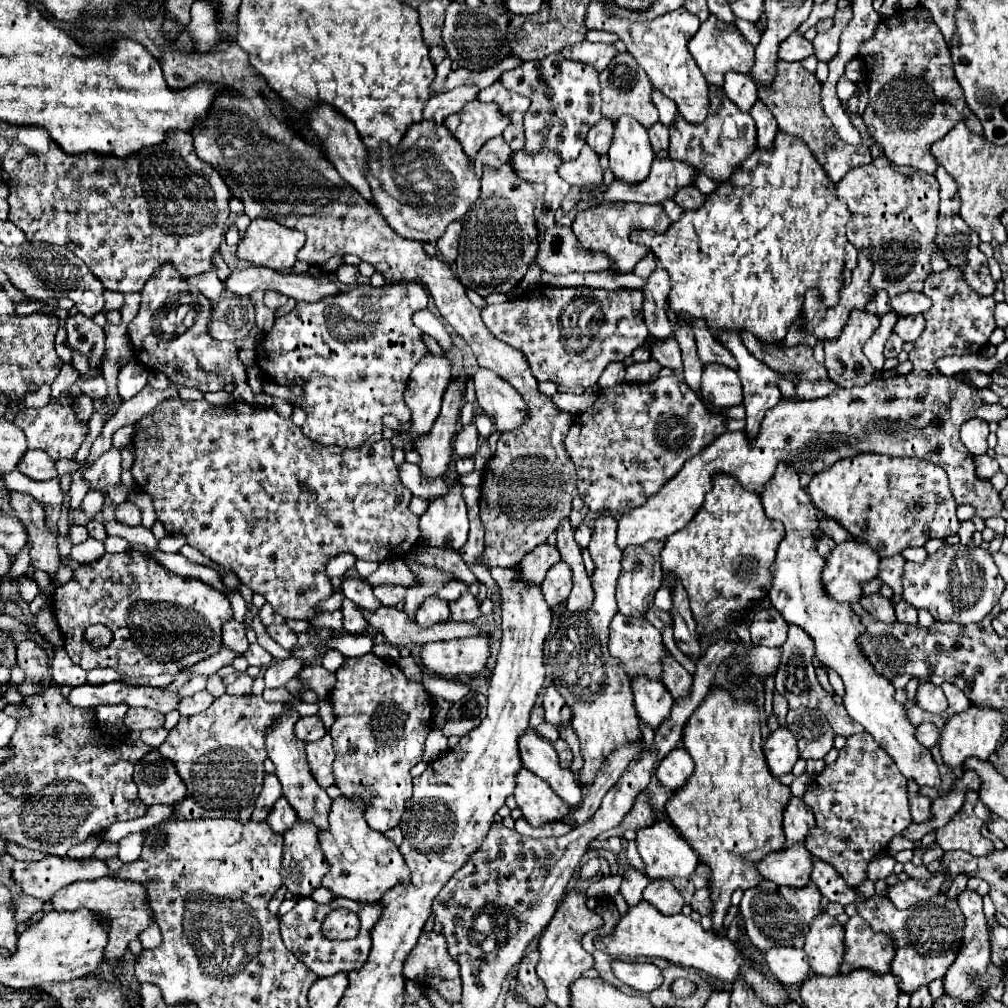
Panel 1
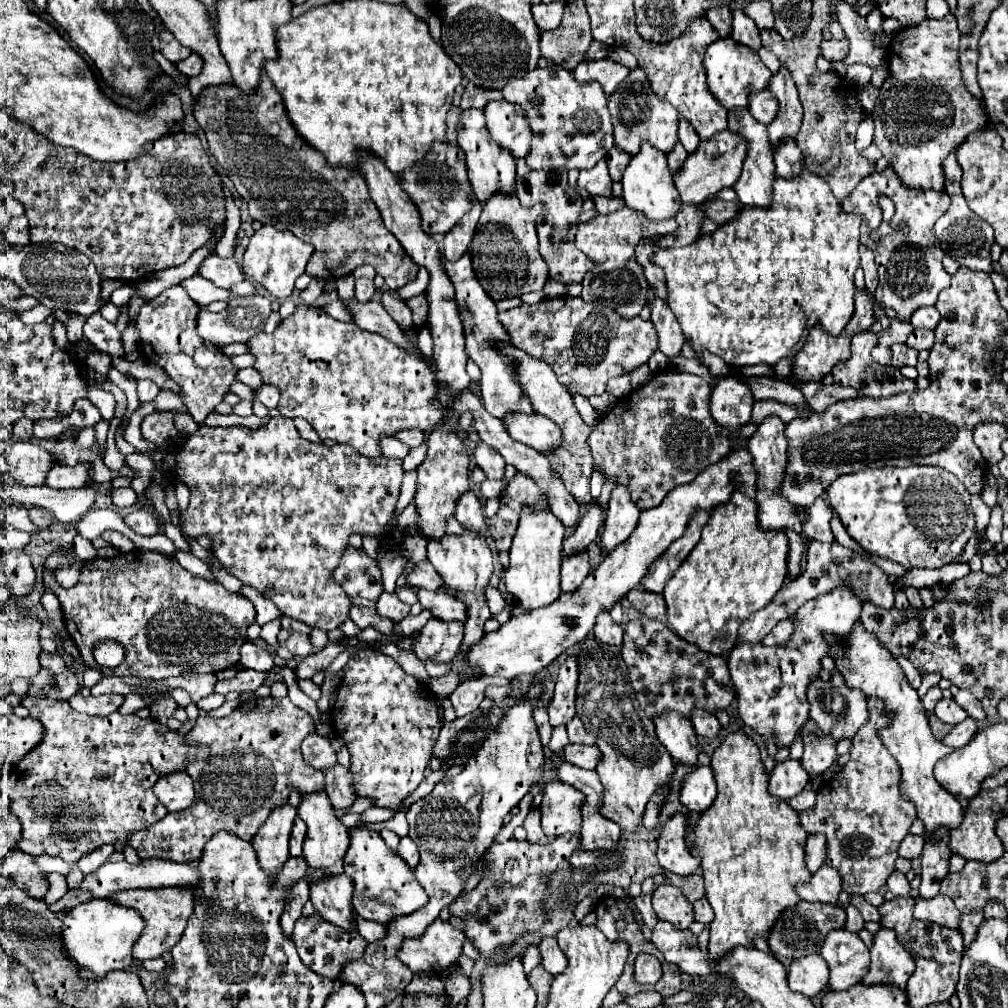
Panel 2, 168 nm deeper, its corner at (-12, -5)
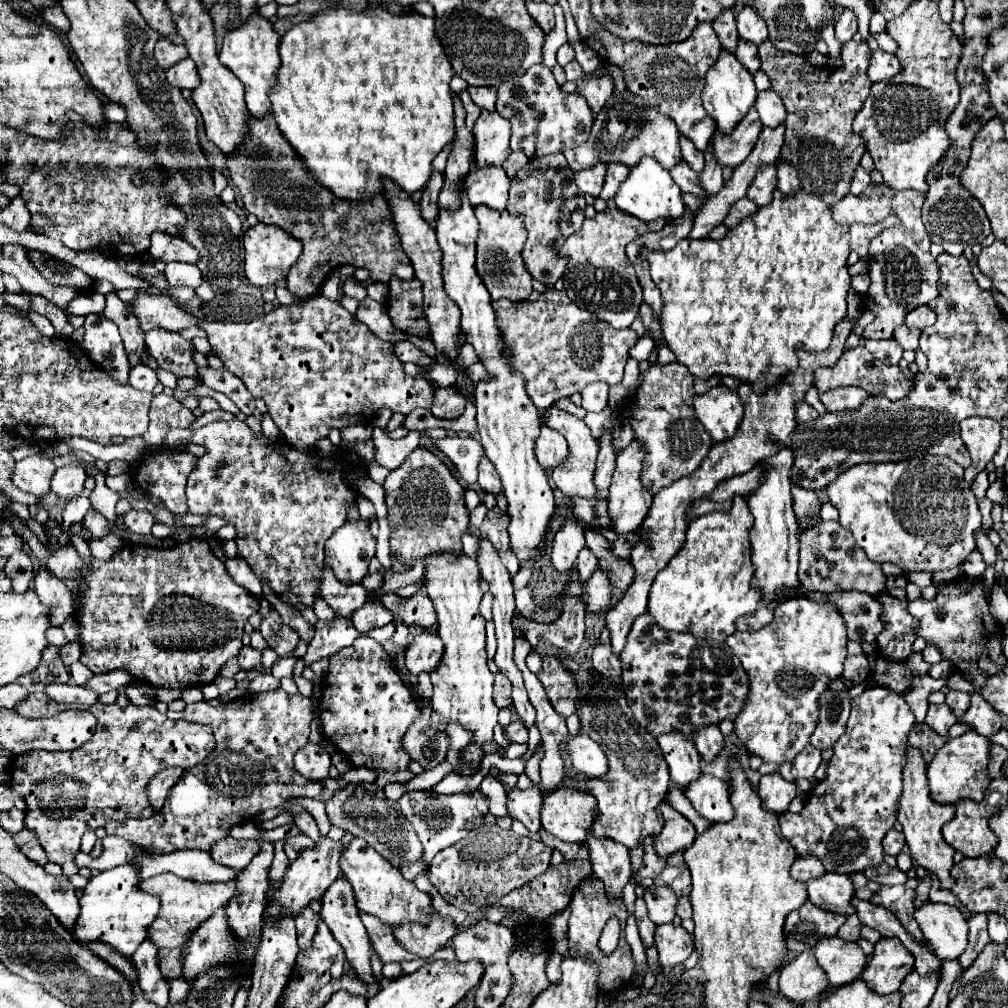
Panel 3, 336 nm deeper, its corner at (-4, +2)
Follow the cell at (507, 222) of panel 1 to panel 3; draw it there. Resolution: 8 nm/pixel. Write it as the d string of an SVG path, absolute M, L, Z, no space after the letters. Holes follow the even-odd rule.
M478 205L476 219L480 233L476 241L476 269L492 299L506 297L510 301L524 301L532 293L532 275L522 261L522 247L526 241L526 227L522 215L510 215L508 211L494 211L486 205Z

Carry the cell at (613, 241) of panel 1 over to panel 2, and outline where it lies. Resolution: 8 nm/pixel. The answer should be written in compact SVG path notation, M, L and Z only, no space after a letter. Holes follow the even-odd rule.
M624 206L618 212L596 216L588 224L578 224L576 232L576 248L584 252L596 268L588 274L590 280L582 282L582 300L590 304L600 304L612 308L622 318L634 318L642 312L646 304L646 292L648 282L644 278L644 272L640 264L636 264L634 248L644 238L644 234L652 232L650 220L644 220L640 212L632 212L628 206Z

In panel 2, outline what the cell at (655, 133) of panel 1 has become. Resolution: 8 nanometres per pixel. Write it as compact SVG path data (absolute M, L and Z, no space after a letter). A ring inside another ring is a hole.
M678 142L676 148L668 154L668 166L670 166L670 172L676 174L676 172L682 168L682 164L686 162L686 158L688 158L688 152L686 152L684 146Z

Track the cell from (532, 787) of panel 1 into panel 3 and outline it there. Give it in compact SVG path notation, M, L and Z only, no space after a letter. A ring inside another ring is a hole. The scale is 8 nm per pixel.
M556 787L544 797L540 819L542 819L542 827L554 837L570 843L582 843L586 837L586 831L592 825L594 815L596 815L596 799L590 793L578 793L578 789Z

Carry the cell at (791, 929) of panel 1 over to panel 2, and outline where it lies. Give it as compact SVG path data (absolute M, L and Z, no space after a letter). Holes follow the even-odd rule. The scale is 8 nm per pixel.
M802 900L796 908L784 912L784 916L780 916L780 920L774 924L774 928L770 932L768 944L782 962L790 962L800 956L820 954L820 948L822 948L828 932L844 930L844 924L846 924L844 908L840 908L840 906L832 908L828 904L808 904Z

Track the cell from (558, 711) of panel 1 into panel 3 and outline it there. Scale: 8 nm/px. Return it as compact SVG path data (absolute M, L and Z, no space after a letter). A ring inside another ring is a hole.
M576 569L570 573L568 589L562 593L564 611L556 623L543 624L528 620L523 616L514 616L512 626L515 631L524 631L526 639L534 648L537 640L545 639L556 647L562 647L566 653L576 653L584 643L585 617L584 605L580 603L580 581Z

